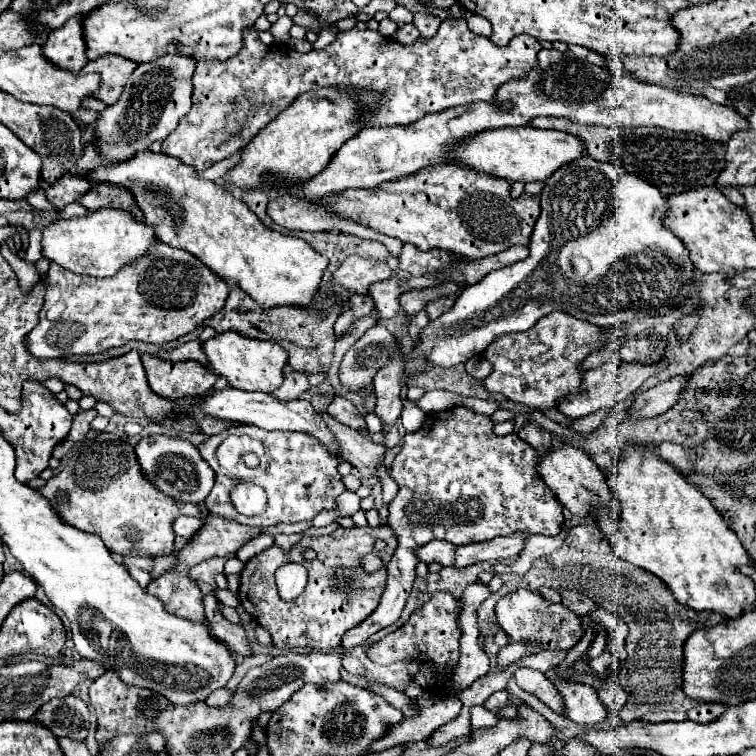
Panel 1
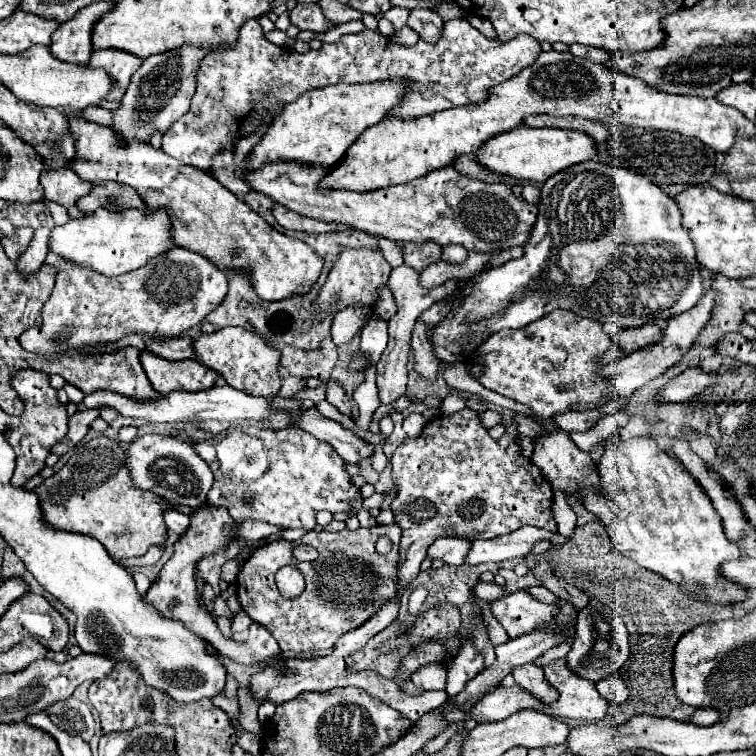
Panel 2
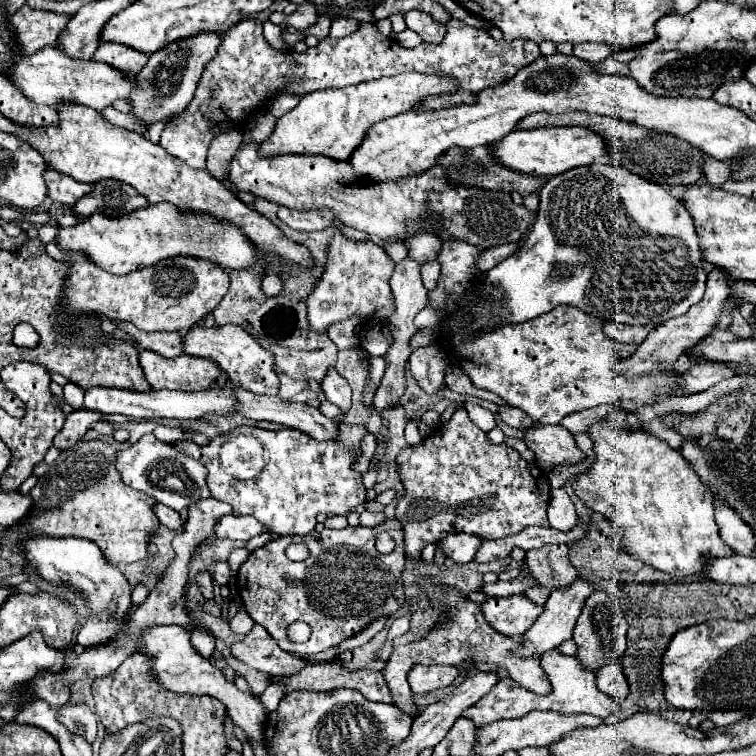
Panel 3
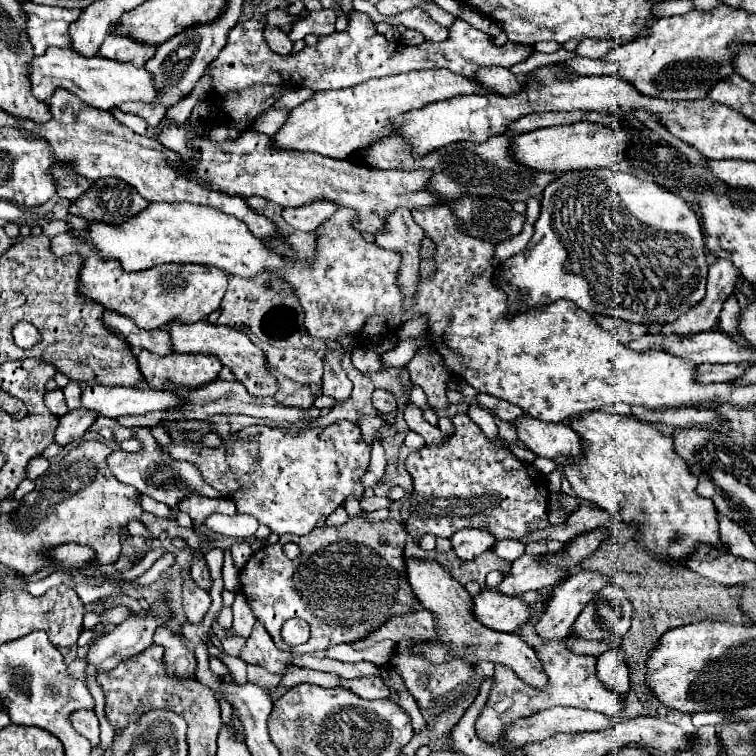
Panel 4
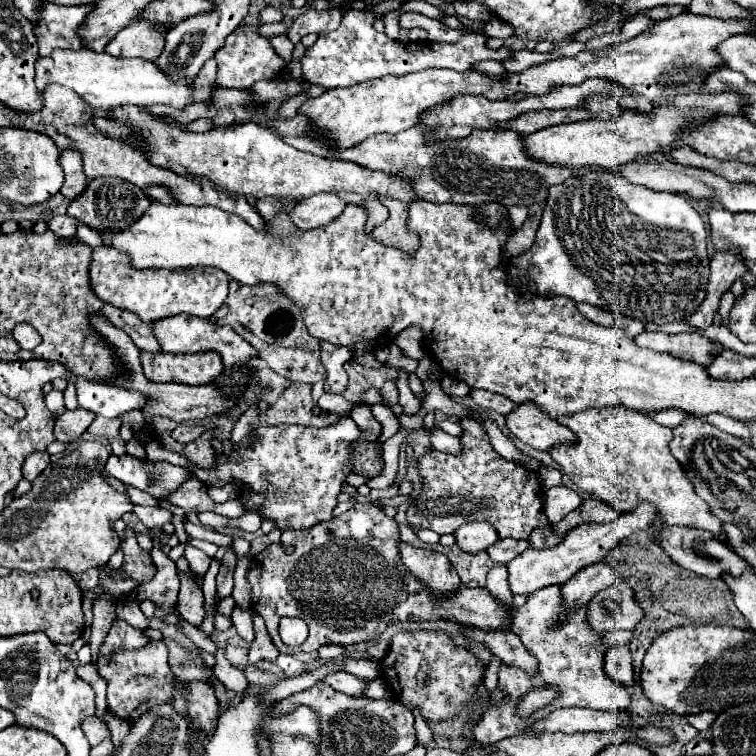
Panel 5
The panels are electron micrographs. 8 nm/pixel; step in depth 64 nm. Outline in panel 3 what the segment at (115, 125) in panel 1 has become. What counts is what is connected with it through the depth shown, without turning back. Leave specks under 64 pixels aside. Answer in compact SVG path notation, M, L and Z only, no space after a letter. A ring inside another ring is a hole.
M200 32L200 36L178 40L176 44L168 44L168 48L154 52L148 64L138 74L138 82L142 90L134 92L130 98L134 106L134 114L140 120L144 120L146 126L150 126L172 112L182 112L190 104L196 92L196 84L204 72L204 66L216 56L220 40L222 40L220 32Z

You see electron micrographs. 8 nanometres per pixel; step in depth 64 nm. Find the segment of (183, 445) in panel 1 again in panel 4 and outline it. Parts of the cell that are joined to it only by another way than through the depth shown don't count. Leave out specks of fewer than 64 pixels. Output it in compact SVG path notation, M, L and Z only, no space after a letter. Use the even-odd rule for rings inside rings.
M134 427L133 428L134 437L142 444L142 452L138 454L128 454L128 452L112 452L110 454L110 470L112 474L124 482L124 484L130 484L134 486L138 492L142 494L148 494L152 496L154 500L158 502L164 502L168 506L176 506L176 502L184 496L190 496L192 492L200 492L208 498L222 498L222 494L218 494L218 490L214 490L212 486L208 486L198 468L194 468L192 464L188 462L176 462L172 460L170 456L162 454L160 452L160 444L154 440L152 436L152 430L150 427Z

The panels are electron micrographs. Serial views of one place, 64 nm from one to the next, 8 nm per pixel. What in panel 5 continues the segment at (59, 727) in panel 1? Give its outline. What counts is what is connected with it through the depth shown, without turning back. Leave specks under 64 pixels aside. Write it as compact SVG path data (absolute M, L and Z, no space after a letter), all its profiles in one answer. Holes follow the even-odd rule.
M88 718L84 720L84 734L88 736L90 746L98 746L104 738L110 738L110 730L106 728L106 724L100 718Z

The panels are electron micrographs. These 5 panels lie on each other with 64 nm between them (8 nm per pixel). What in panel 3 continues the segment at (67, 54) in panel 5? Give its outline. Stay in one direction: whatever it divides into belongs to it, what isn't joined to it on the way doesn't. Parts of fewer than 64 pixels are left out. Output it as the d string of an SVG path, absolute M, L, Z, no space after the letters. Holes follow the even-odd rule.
M42 48L40 52L26 56L12 68L10 76L30 100L48 106L54 106L58 102L78 102L94 110L104 110L120 98L128 100L132 92L140 88L136 84L136 74L124 76L124 72L116 72L116 68L108 64L64 56L64 52L60 52L58 48Z

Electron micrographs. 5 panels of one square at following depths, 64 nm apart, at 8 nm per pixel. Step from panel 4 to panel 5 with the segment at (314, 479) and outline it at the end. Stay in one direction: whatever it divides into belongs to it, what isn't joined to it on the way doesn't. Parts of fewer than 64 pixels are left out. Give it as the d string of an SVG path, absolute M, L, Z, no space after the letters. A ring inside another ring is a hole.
M346 416L346 418L340 418L334 426L328 426L328 428L304 428L304 426L262 426L258 428L258 442L252 446L252 452L248 452L248 464L242 464L242 466L248 466L248 472L244 472L244 476L232 476L232 480L244 480L244 484L240 484L240 488L244 488L244 492L240 492L240 500L244 500L246 508L248 510L254 510L258 512L262 518L274 518L276 520L276 526L278 528L284 528L284 530L300 530L300 528L312 528L314 524L322 522L322 520L330 520L332 518L332 510L334 506L338 504L336 502L336 496L340 494L342 490L342 482L346 480L346 476L352 472L350 470L350 464L348 464L348 456L350 456L350 450L348 446L360 438L360 428L356 426L356 422Z

